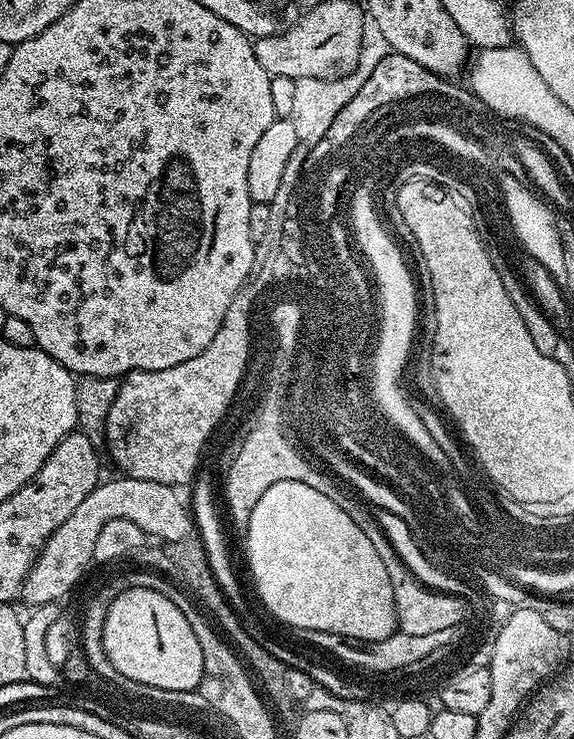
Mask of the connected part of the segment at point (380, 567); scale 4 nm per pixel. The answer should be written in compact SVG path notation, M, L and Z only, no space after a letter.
M282 481L271 487L271 491L255 507L255 513L250 521L250 536L246 541L248 547L248 568L252 571L252 580L256 583L256 592L262 603L268 607L272 616L277 616L284 624L289 624L292 630L305 628L306 630L326 631L344 637L345 640L380 640L388 637L388 628L392 628L392 588L388 588L388 576L384 576L384 564L370 554L370 545L362 542L362 537L356 533L356 526L349 519L348 508L339 499L329 500L325 496L311 492L310 486L302 482Z

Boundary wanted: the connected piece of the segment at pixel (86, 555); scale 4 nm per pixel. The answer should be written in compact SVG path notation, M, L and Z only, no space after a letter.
M105 479L97 484L96 489L86 494L85 500L76 507L74 514L70 514L70 518L66 518L66 522L62 522L54 534L50 534L24 583L23 603L39 606L63 601L63 596L83 578L84 571L93 567L94 538L98 538L102 526L106 526L106 522L114 522L114 518L126 518L134 522L134 526L144 531L145 537L157 536L155 539L160 542L186 539L193 535L193 515L185 497L183 500L173 485L119 479Z

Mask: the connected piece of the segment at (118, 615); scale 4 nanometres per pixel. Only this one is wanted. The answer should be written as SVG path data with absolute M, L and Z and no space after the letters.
M127 588L114 598L106 614L104 646L118 676L134 682L144 683L158 690L190 692L196 692L202 682L202 646L198 646L198 639L190 628L190 622L186 620L186 614L158 590Z

